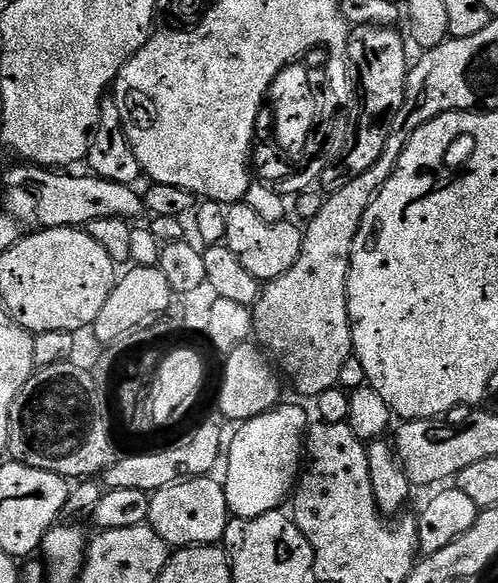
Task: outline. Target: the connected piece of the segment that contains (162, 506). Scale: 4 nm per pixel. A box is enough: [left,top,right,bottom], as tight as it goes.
[149,477,232,549]

